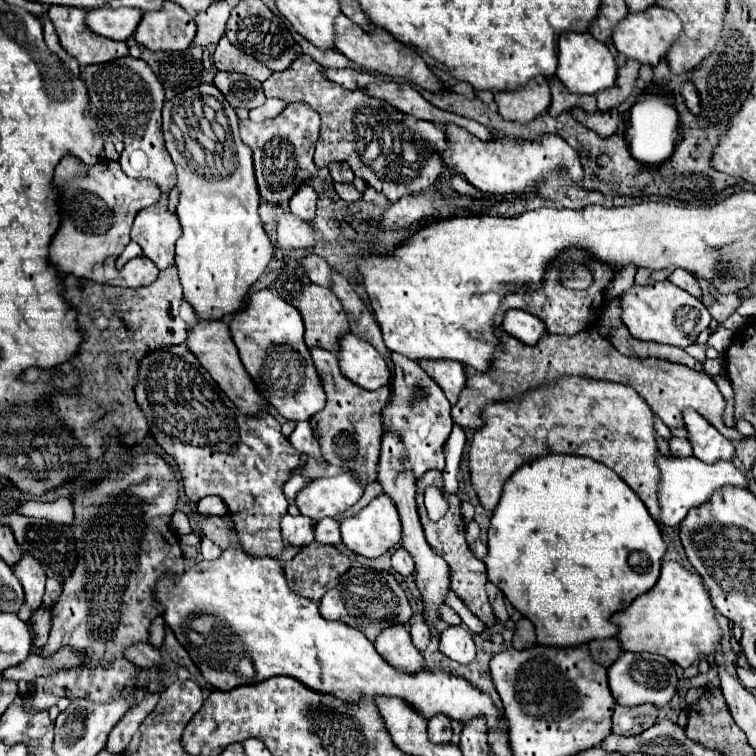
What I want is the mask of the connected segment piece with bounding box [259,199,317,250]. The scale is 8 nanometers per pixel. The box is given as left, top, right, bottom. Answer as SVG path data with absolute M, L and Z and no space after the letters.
M265 202L259 205L259 216L263 223L277 223L277 248L281 250L311 250L317 242L315 228L297 216L291 216L285 208Z

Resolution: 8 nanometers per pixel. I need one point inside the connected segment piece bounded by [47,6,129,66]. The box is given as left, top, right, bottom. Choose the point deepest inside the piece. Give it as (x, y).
(86, 47)

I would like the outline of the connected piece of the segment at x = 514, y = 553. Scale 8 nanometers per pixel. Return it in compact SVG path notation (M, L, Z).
M547 454L543 458L535 458L533 462L523 464L505 484L499 506L495 508L491 516L491 526L489 526L489 554L485 558L487 574L489 580L503 590L505 598L525 616L533 622L535 632L537 632L537 642L545 646L575 646L583 644L585 640L599 640L599 638L615 638L617 636L617 626L611 624L613 614L621 611L623 606L629 606L631 602L639 596L651 590L659 578L659 566L661 558L667 550L667 544L661 538L657 522L649 516L645 504L641 498L607 466L601 462L595 462L585 456L569 456L569 454Z

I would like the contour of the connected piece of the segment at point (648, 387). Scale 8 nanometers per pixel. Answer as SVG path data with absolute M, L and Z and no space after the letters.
M595 328L579 332L575 336L555 336L545 334L537 346L527 346L521 340L515 340L513 336L507 336L507 332L497 332L497 336L503 342L503 348L497 350L493 358L493 374L481 374L473 368L467 368L467 388L463 390L463 396L459 396L459 402L453 406L453 422L463 428L481 428L483 418L481 412L491 402L507 402L511 398L521 396L523 392L541 388L549 384L551 380L563 378L563 376L583 376L593 380L607 380L607 382L619 382L627 384L637 390L639 396L647 400L647 404L653 408L653 412L669 426L669 428L685 428L683 424L683 410L693 408L699 412L709 424L713 424L725 438L729 440L743 440L745 436L737 432L737 428L729 428L723 424L723 412L725 412L725 398L717 390L717 384L705 374L695 372L681 364L671 364L657 358L647 360L635 360L627 358L617 352L617 348L611 344L609 338L601 336Z

